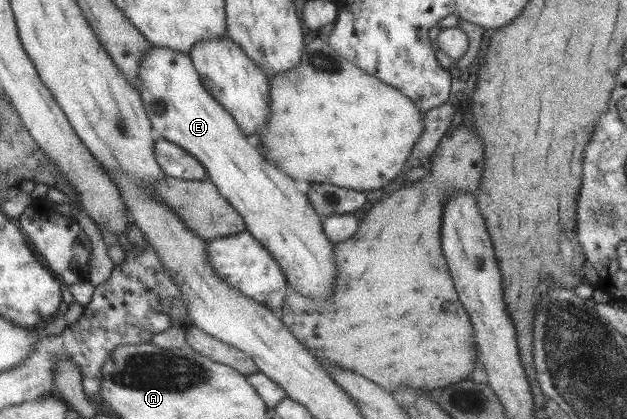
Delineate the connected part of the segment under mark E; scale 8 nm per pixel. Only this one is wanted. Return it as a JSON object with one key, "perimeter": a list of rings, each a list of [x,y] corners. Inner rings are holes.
{"perimeter":[[[151,45],[149,51],[146,51],[145,55],[139,60],[137,71],[138,76],[136,76],[135,87],[139,92],[139,97],[141,98],[148,120],[151,122],[151,128],[154,131],[155,136],[168,140],[168,142],[179,146],[182,150],[185,150],[188,154],[191,154],[196,160],[198,160],[198,162],[204,167],[204,170],[208,175],[208,180],[216,187],[218,194],[220,194],[220,196],[222,196],[222,198],[226,200],[226,202],[228,202],[228,204],[230,204],[230,206],[232,206],[232,208],[234,208],[234,210],[243,218],[245,230],[248,231],[249,234],[270,253],[270,256],[273,256],[273,259],[278,263],[282,274],[284,274],[286,278],[287,285],[294,290],[294,292],[306,296],[306,298],[310,298],[310,300],[326,300],[326,298],[330,296],[330,292],[332,292],[332,282],[334,282],[335,277],[333,243],[330,242],[324,232],[322,232],[322,218],[316,214],[313,206],[307,200],[306,195],[294,187],[294,180],[289,176],[286,176],[286,174],[284,174],[278,167],[269,163],[261,155],[256,144],[254,144],[254,142],[251,141],[251,138],[247,137],[241,131],[238,124],[236,124],[234,117],[229,112],[226,112],[226,109],[222,108],[222,105],[218,104],[218,101],[214,100],[214,97],[204,89],[188,53],[176,52],[174,49],[168,47]]]}

